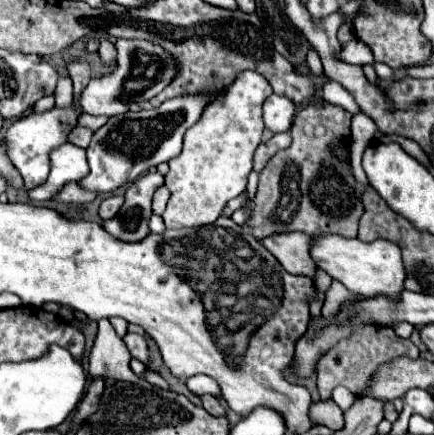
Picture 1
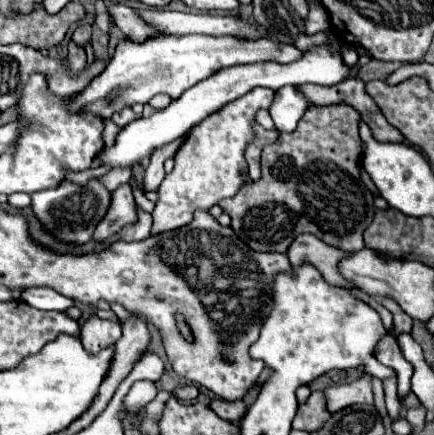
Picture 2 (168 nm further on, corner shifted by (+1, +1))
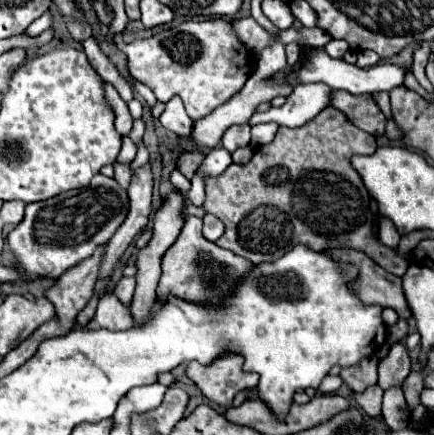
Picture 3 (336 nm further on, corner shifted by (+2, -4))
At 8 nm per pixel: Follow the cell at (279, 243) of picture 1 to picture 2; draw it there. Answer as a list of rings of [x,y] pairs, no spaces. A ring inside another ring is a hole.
[[[298,236],[298,240],[294,240],[294,244],[288,248],[288,258],[292,266],[298,266],[300,262],[310,262],[320,270],[320,274],[328,284],[340,286],[340,288],[354,288],[354,284],[348,282],[338,270],[340,260],[344,260],[346,256],[352,256],[352,254],[340,248],[334,248],[318,240],[316,236]]]

